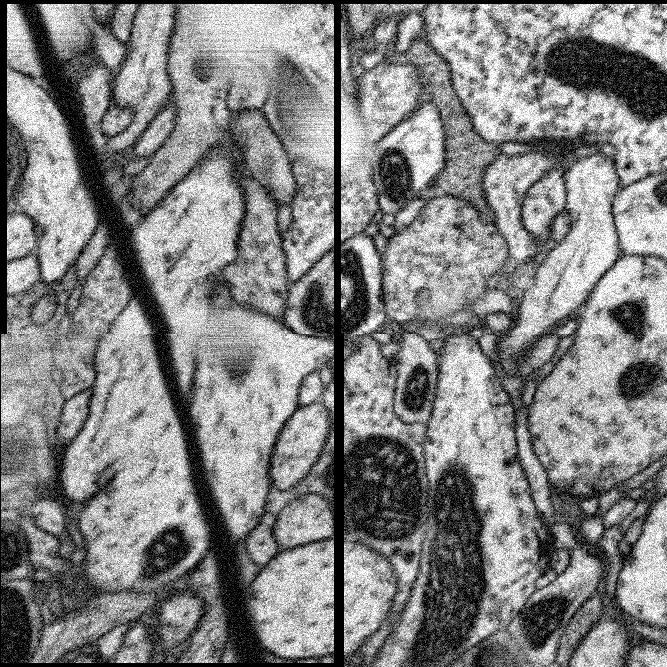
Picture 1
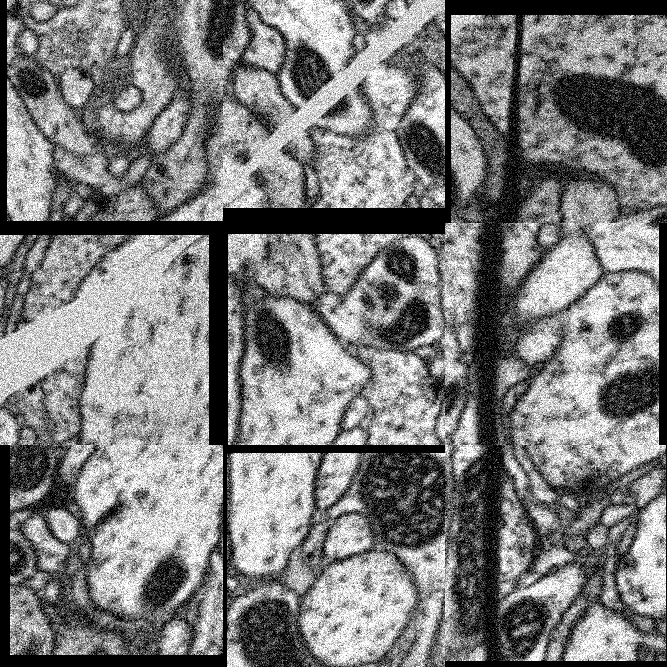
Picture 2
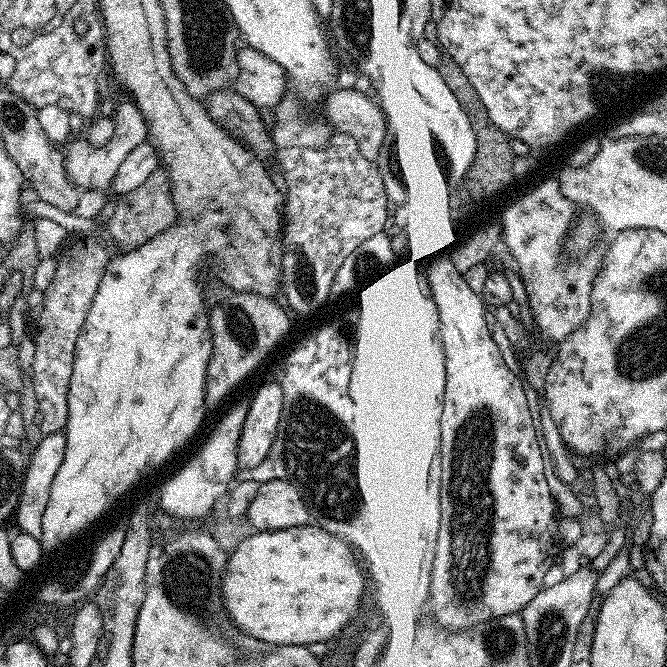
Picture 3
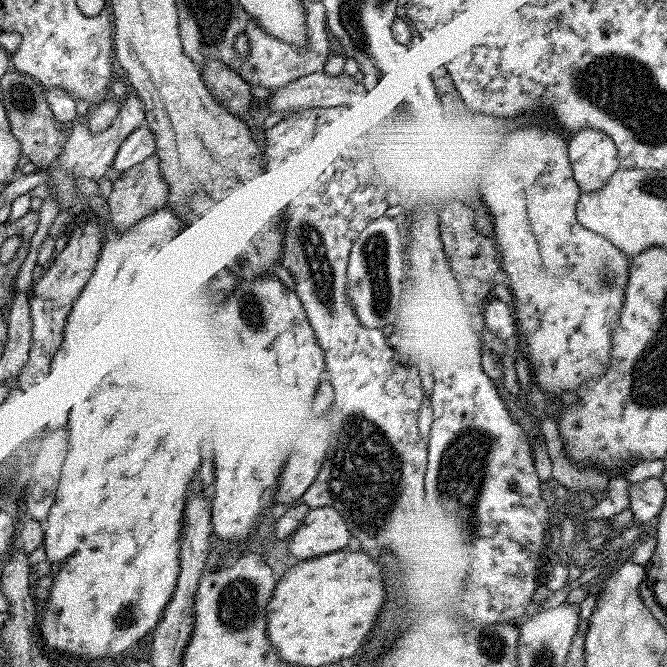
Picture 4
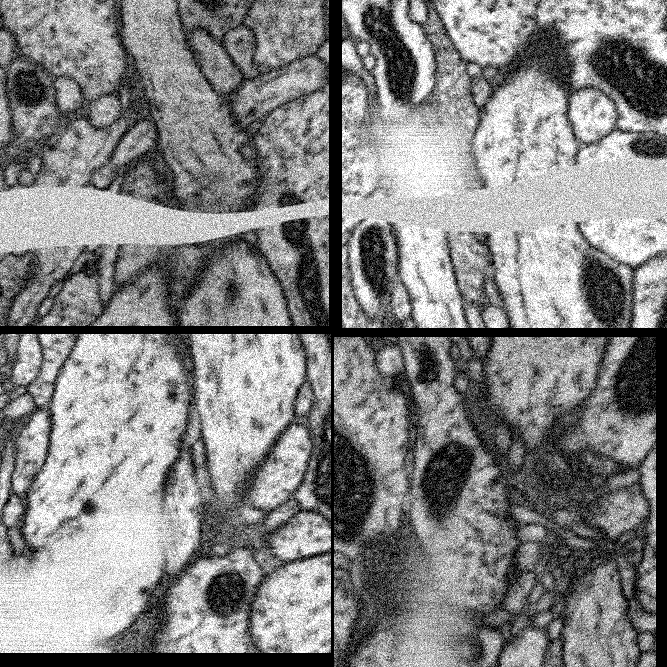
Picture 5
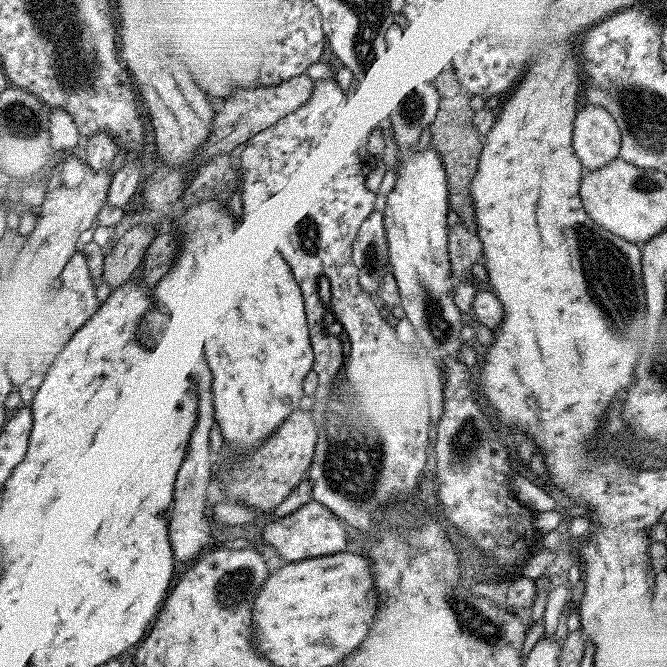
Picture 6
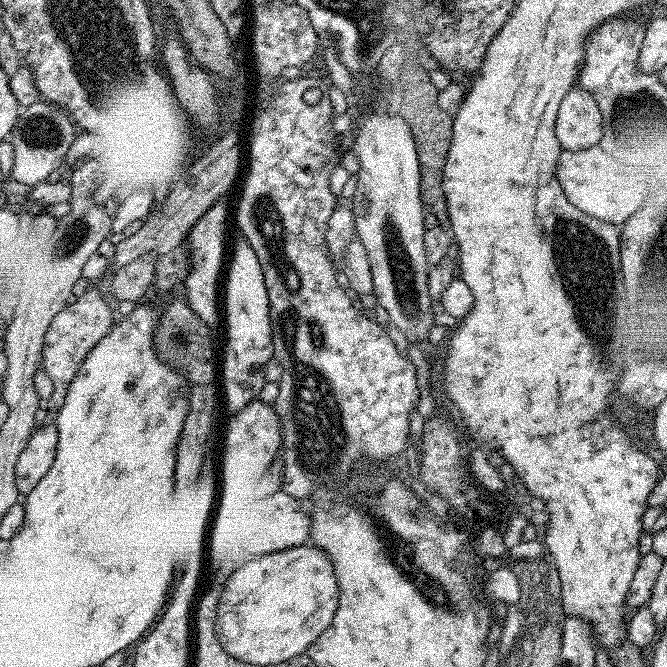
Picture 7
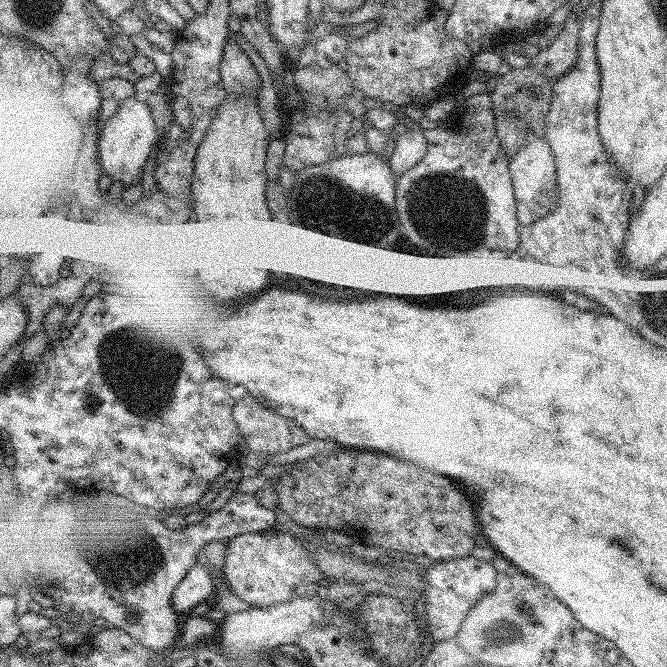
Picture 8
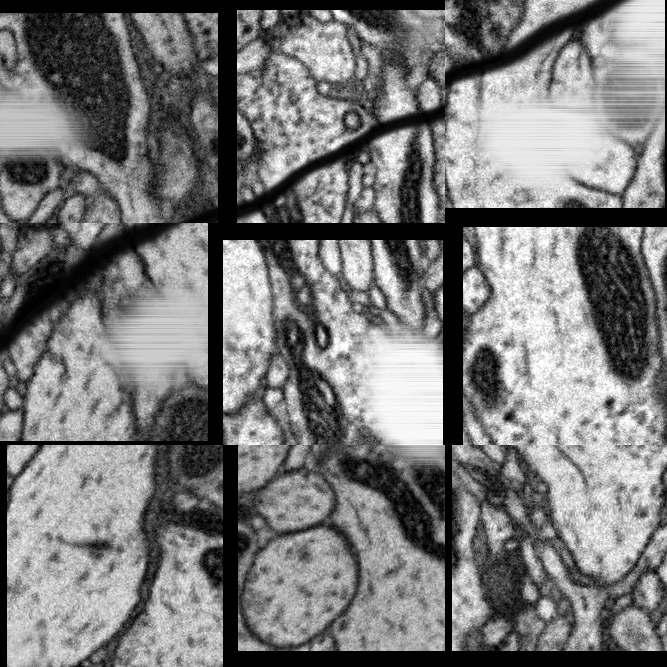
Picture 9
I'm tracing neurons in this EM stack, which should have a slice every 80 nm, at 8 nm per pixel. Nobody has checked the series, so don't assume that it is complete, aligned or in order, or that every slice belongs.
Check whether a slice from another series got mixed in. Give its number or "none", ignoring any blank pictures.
8

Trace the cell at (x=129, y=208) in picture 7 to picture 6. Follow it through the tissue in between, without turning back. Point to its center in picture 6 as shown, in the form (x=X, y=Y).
(x=128, y=181)

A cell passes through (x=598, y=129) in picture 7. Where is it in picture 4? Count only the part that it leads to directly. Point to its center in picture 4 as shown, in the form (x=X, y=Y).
(x=593, y=158)

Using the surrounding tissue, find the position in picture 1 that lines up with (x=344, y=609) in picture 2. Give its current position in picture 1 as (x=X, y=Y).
(x=289, y=601)

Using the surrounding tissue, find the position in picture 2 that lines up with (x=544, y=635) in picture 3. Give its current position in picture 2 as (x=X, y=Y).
(x=510, y=637)

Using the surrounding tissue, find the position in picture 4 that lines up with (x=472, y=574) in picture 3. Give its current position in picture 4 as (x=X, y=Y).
(x=470, y=589)

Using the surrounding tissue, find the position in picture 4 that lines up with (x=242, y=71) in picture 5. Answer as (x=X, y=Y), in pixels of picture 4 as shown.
(x=242, y=82)

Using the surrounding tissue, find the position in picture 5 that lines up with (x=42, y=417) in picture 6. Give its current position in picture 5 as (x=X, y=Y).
(x=58, y=420)

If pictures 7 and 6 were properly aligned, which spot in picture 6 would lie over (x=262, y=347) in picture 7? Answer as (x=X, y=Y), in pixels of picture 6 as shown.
(x=296, y=358)

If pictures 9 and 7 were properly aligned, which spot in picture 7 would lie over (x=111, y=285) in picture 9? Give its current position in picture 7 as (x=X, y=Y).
(x=158, y=315)

